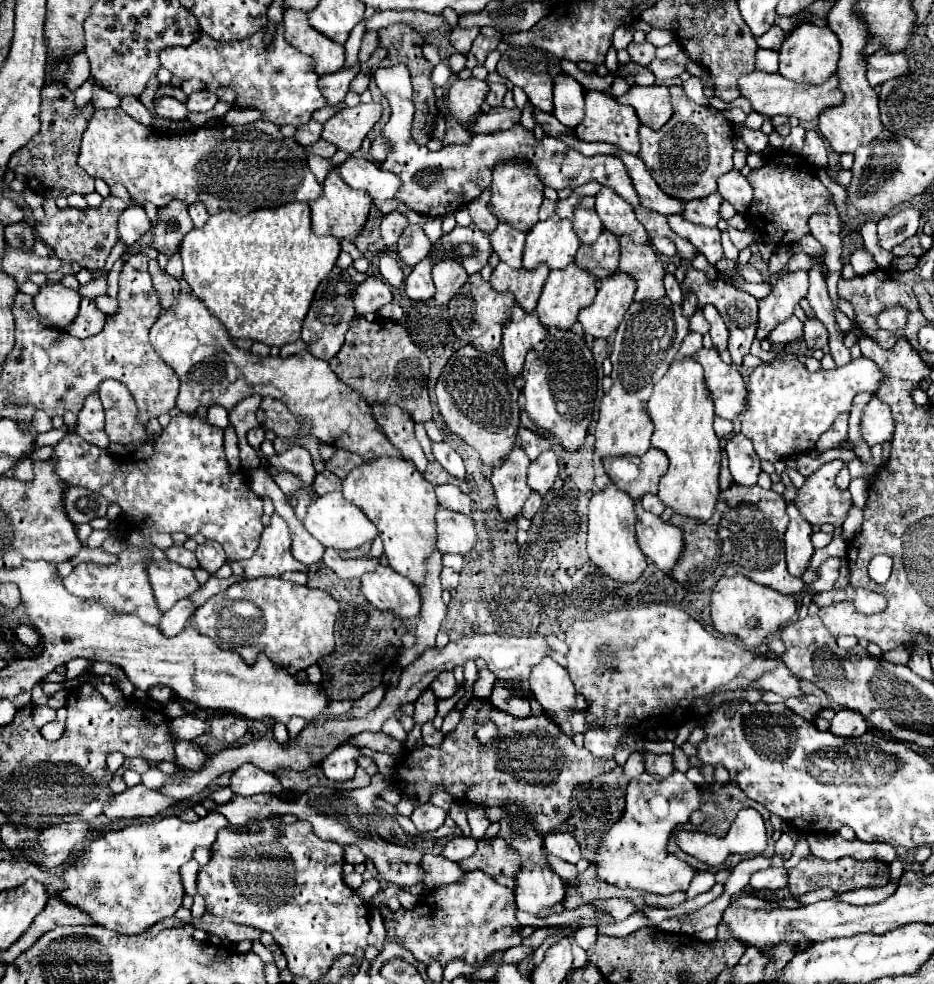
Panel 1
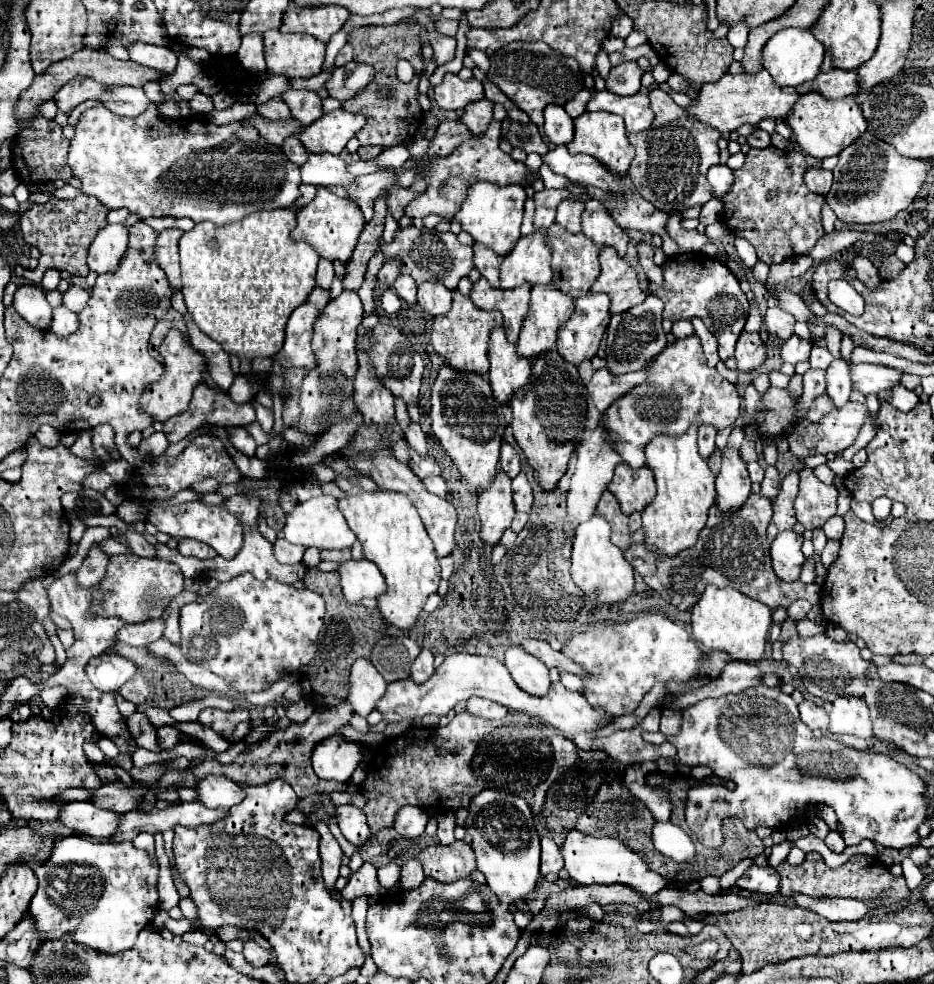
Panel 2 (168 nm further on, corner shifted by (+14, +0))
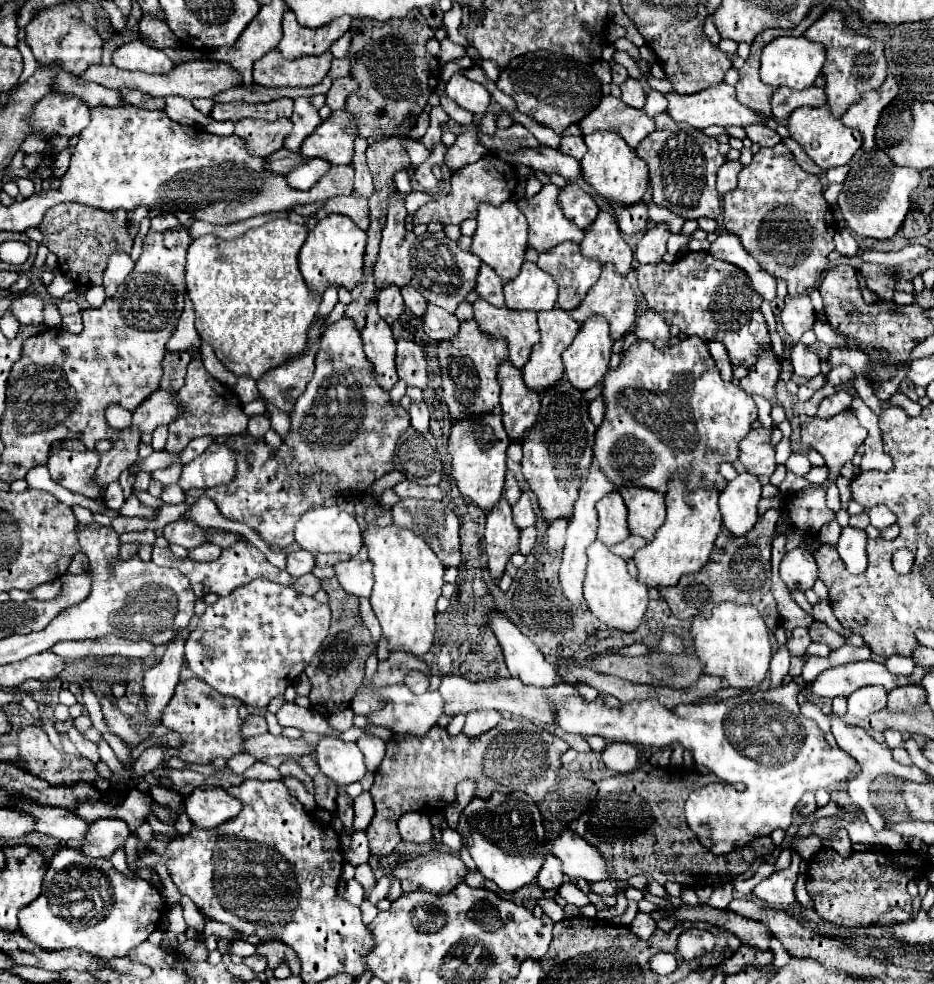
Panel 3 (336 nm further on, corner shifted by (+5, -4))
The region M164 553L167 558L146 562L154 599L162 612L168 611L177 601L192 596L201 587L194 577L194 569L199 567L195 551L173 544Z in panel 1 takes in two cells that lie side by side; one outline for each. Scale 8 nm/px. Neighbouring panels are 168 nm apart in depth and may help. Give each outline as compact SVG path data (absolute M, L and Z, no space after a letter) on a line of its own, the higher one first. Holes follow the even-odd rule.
M173 544L168 549L165 549L164 553L166 553L165 555L169 561L177 563L177 565L182 565L193 570L199 567L199 561L197 561L195 551L185 549L181 544Z
M168 558L147 560L146 572L156 605L162 612L168 611L177 601L192 596L201 587L193 569L177 565Z

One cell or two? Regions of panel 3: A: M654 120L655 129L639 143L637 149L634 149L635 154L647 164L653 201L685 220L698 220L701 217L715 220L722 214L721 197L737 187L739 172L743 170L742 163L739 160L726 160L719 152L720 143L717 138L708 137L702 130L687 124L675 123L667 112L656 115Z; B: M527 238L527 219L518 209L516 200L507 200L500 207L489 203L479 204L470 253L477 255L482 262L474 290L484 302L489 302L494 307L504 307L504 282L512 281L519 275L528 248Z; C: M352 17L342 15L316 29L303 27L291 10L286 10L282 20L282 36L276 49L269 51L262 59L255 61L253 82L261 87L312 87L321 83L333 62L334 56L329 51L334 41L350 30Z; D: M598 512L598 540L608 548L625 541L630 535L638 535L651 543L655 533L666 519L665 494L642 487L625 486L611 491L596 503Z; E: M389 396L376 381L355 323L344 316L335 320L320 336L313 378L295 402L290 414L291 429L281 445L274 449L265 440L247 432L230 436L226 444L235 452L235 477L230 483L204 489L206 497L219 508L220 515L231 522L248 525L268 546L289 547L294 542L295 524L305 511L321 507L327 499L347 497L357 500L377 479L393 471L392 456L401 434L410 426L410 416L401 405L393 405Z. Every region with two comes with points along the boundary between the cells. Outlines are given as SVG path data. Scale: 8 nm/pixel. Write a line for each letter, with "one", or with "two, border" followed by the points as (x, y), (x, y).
A: two, border (726, 160), (716, 172), (715, 178), (715, 187), (721, 196)
B: two, border (482, 263), (484, 262), (503, 282)
C: two, border (275, 49), (285, 58), (290, 59), (303, 55), (318, 55), (328, 51)
D: two, border (619, 490), (618, 492), (626, 507), (626, 527), (630, 533)
E: one

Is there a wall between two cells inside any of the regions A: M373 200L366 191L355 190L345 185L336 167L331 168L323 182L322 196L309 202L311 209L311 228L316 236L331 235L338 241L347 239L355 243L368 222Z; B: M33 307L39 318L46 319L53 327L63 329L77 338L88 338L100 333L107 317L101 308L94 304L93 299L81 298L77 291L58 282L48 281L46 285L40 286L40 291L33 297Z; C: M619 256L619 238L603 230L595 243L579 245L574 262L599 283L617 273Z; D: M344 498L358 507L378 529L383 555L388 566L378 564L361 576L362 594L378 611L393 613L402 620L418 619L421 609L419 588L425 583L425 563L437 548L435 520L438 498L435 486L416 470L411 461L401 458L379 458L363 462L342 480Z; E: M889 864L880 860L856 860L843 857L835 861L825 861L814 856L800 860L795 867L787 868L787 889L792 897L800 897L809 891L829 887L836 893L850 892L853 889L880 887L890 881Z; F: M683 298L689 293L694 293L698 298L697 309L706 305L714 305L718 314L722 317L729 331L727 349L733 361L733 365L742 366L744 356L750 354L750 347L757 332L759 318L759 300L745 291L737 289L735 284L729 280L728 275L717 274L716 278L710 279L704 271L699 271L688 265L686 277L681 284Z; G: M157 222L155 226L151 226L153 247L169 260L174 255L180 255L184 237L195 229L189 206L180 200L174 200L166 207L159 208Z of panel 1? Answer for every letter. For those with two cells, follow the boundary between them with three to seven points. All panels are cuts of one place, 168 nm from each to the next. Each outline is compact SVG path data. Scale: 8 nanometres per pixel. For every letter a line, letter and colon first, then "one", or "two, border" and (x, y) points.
A: one
B: two, border (81, 298), (76, 316), (65, 329)
C: one
D: two, border (388, 566), (391, 566), (405, 576), (418, 588)
E: one
F: one
G: one

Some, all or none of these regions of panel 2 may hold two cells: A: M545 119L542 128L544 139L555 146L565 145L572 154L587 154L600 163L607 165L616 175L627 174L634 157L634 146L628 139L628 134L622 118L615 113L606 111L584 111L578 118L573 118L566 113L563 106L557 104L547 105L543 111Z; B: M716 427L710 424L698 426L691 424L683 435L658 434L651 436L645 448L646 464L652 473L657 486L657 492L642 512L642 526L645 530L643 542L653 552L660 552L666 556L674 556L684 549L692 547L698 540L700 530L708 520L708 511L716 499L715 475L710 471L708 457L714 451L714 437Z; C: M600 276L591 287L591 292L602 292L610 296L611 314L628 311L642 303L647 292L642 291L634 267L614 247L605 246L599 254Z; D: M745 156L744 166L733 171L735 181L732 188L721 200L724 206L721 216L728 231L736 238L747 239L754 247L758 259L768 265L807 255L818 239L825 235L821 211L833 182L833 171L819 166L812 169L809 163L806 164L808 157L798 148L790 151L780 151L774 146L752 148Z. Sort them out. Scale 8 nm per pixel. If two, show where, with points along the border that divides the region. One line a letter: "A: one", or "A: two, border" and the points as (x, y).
A: two, border (573, 118), (573, 136), (565, 145)
B: two, border (699, 426), (696, 443), (698, 452), (706, 460)
C: one
D: two, border (809, 166), (802, 176), (804, 183), (810, 191), (825, 195)

